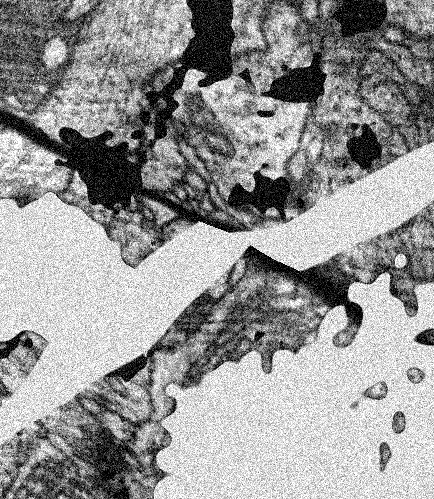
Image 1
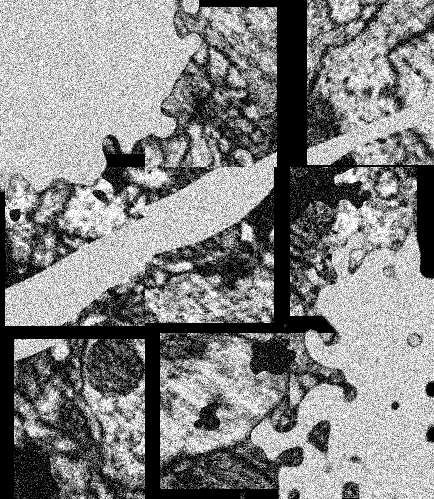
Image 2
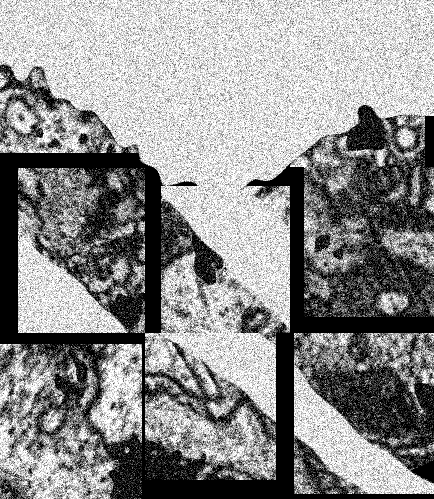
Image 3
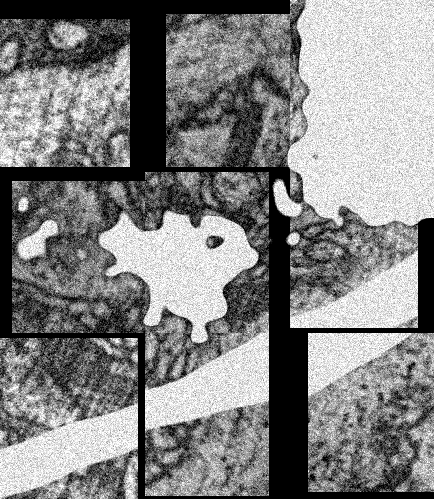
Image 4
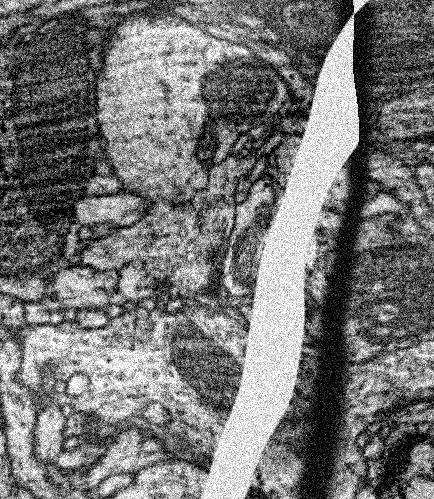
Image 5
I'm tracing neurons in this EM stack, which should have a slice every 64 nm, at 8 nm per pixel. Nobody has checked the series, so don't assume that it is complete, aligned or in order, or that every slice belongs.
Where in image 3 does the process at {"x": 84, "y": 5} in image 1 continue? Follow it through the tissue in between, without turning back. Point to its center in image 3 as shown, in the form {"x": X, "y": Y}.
{"x": 319, "y": 284}

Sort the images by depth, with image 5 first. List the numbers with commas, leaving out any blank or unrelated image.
5, 2, 3, 4, 1

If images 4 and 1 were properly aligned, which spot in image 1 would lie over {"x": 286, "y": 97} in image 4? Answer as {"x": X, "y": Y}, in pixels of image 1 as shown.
{"x": 65, "y": 183}

